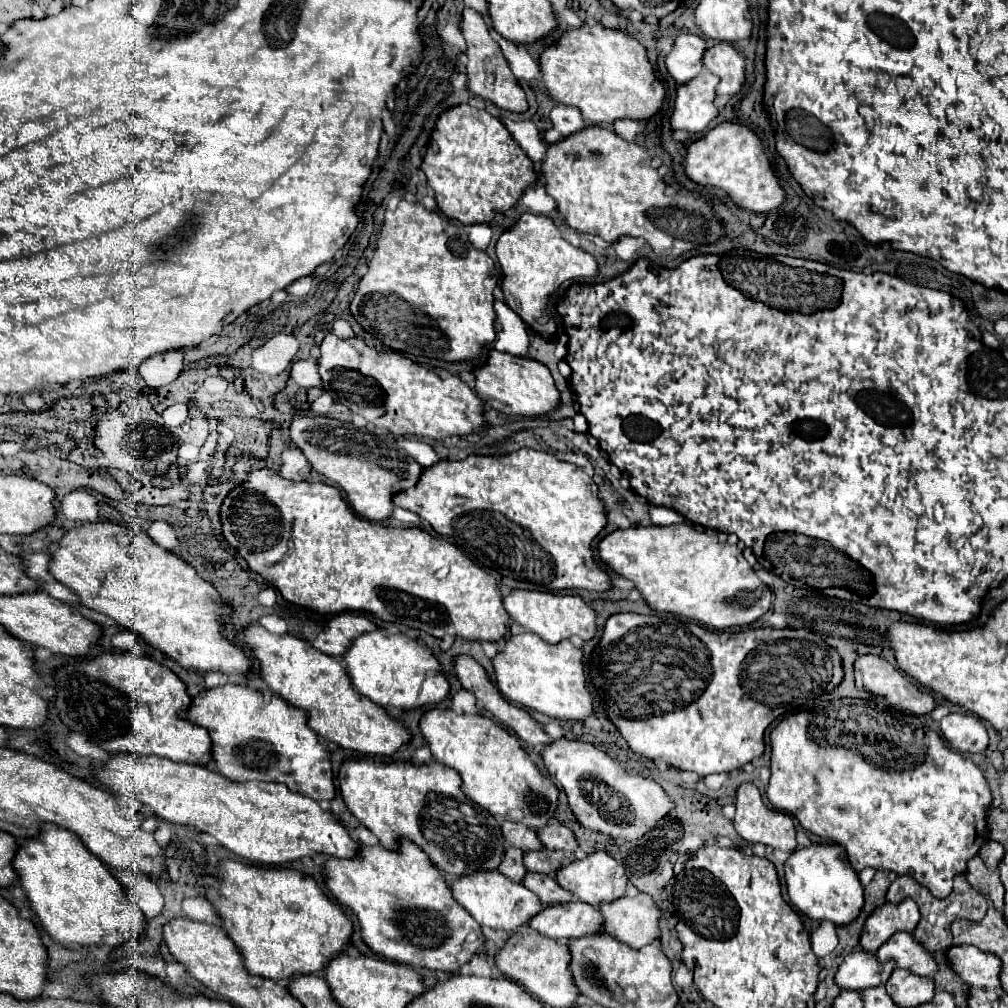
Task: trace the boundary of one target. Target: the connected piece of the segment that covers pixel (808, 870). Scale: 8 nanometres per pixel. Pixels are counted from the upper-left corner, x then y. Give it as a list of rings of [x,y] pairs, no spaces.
[[[815,842],[807,848],[793,850],[785,862],[785,882],[791,902],[811,920],[849,924],[853,918],[857,918],[863,906],[863,886],[839,844]]]

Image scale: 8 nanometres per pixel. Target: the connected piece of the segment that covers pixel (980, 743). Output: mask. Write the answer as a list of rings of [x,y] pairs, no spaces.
[[[953,712],[941,720],[941,732],[949,746],[957,752],[981,752],[989,738],[983,722],[973,714]]]

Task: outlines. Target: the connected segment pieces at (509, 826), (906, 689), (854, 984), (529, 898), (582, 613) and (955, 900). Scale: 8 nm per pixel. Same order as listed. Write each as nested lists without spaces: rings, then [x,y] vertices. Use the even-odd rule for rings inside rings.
[[[505,822],[501,826],[501,834],[505,838],[505,842],[513,848],[519,848],[523,852],[527,850],[541,850],[541,840],[537,838],[537,834],[533,830],[529,830],[527,826],[521,826],[519,822]]]
[[[863,654],[855,662],[855,686],[859,690],[865,690],[873,696],[885,698],[893,708],[911,712],[911,714],[929,714],[935,708],[935,698],[919,686],[917,680],[907,676],[905,672],[897,670],[893,664],[889,664],[885,658],[879,658],[875,654]]]
[[[853,950],[853,954],[847,954],[839,966],[835,982],[841,990],[865,990],[871,986],[883,986],[893,968],[893,962],[881,964],[871,952]]]
[[[483,870],[483,872],[473,872],[473,874],[463,874],[457,876],[455,882],[449,882],[449,888],[453,892],[453,898],[479,922],[495,930],[505,930],[505,932],[515,932],[519,926],[527,924],[531,916],[535,916],[543,904],[531,890],[527,890],[523,884],[513,882],[505,878],[497,870]]]
[[[511,590],[503,598],[503,606],[513,622],[531,630],[533,634],[537,634],[539,638],[543,638],[549,644],[557,644],[557,642],[561,642],[565,638],[573,638],[573,636],[577,636],[581,640],[589,640],[597,632],[595,612],[581,596],[555,596],[555,594],[547,594],[547,592],[535,592],[535,590],[533,592],[531,590]]]
[[[957,874],[955,876],[953,892],[947,898],[935,898],[929,890],[925,890],[923,886],[919,886],[911,876],[899,876],[897,880],[893,880],[885,898],[891,904],[901,904],[905,898],[913,898],[917,902],[919,912],[921,912],[921,920],[919,920],[919,924],[915,926],[915,930],[911,934],[929,952],[947,950],[947,948],[953,946],[953,942],[951,942],[951,930],[949,930],[949,924],[953,920],[957,920],[957,918],[981,920],[985,916],[985,910],[987,910],[987,900],[977,890],[973,890],[973,886],[967,882],[965,874]]]

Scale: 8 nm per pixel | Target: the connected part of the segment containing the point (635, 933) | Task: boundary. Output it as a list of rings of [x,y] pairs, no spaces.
[[[639,892],[637,896],[623,896],[613,902],[601,902],[603,930],[633,948],[643,948],[659,938],[657,920],[661,910],[649,894]]]

